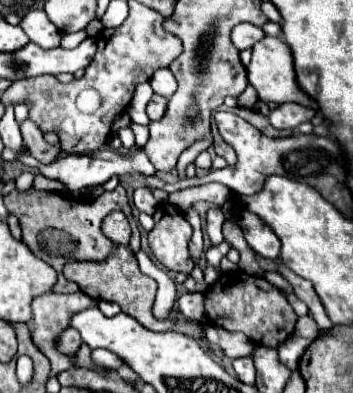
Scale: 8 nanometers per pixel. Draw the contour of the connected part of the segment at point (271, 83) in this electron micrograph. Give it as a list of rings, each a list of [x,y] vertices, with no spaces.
[[[265,36],[261,42],[257,42],[253,46],[253,56],[251,56],[251,64],[247,68],[247,78],[249,82],[255,86],[259,98],[263,102],[273,102],[273,104],[283,104],[283,102],[297,102],[303,106],[311,106],[317,108],[317,104],[303,94],[303,90],[297,86],[295,80],[295,68],[293,68],[293,56],[291,50],[285,46],[285,42],[281,38],[273,38],[273,36]]]

